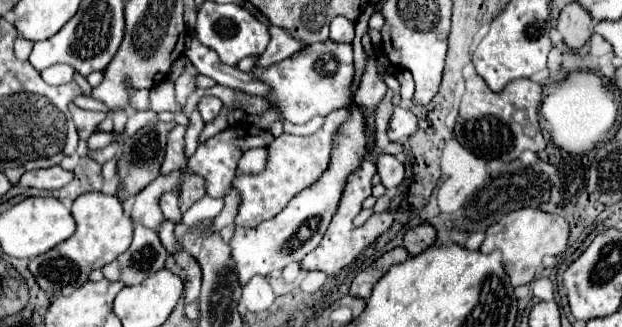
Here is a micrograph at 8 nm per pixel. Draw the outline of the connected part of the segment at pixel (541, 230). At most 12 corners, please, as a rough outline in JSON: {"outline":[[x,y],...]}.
{"outline":[[519,208],[487,230],[513,286],[569,240],[563,216]]}

